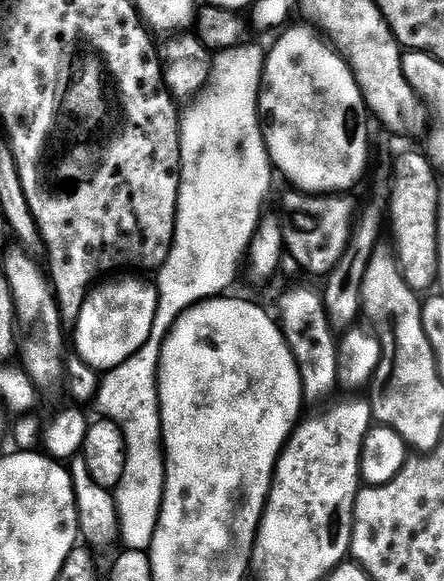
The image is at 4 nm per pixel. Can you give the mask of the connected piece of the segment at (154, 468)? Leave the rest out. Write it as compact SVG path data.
M238 44L231 47L230 50L218 50L212 55L211 65L209 68L209 78L202 87L200 93L196 95L188 103L189 106L184 107L183 113L180 115L181 120L181 187L179 188L179 200L177 201L177 227L173 233L173 247L167 256L165 263L161 265L161 269L155 278L155 285L160 294L158 300L158 308L155 312L155 320L151 327L151 334L147 336L147 344L143 344L143 348L139 348L139 352L135 352L135 356L131 356L123 364L119 364L114 370L108 371L101 378L101 386L97 390L95 406L101 409L100 413L108 418L110 422L114 422L123 432L125 437L125 447L127 448L127 468L123 468L123 480L117 485L115 491L115 499L117 505L118 524L120 526L120 541L123 543L124 549L127 550L144 550L148 551L150 544L155 536L155 528L157 521L161 515L161 505L163 504L163 492L165 491L165 447L161 440L161 395L159 393L159 367L161 365L161 346L165 342L165 337L169 334L169 329L176 324L177 319L181 317L185 311L196 306L198 302L204 302L210 298L216 298L224 295L225 290L233 282L233 270L237 265L242 265L243 259L249 253L249 245L255 232L257 225L261 222L265 196L269 189L273 186L273 174L275 178L275 167L269 160L269 149L265 146L265 134L261 131L261 118L257 114L257 101L261 95L261 77L265 71L265 59L267 57L266 47L261 46L244 46Z

